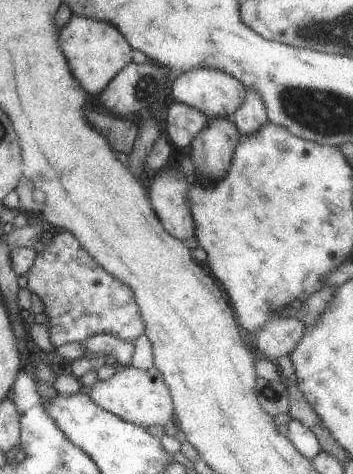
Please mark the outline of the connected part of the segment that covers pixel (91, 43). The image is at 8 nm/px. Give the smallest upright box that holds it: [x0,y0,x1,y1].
[59,16,133,97]

